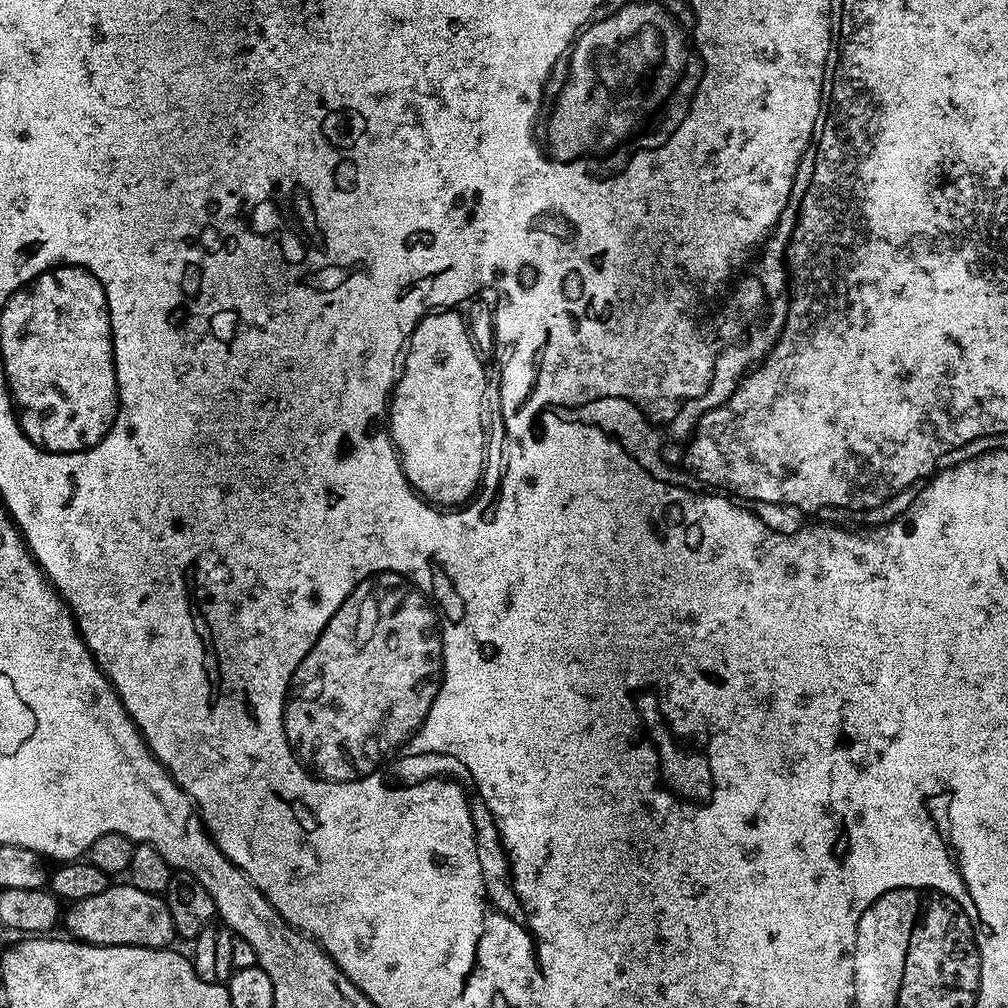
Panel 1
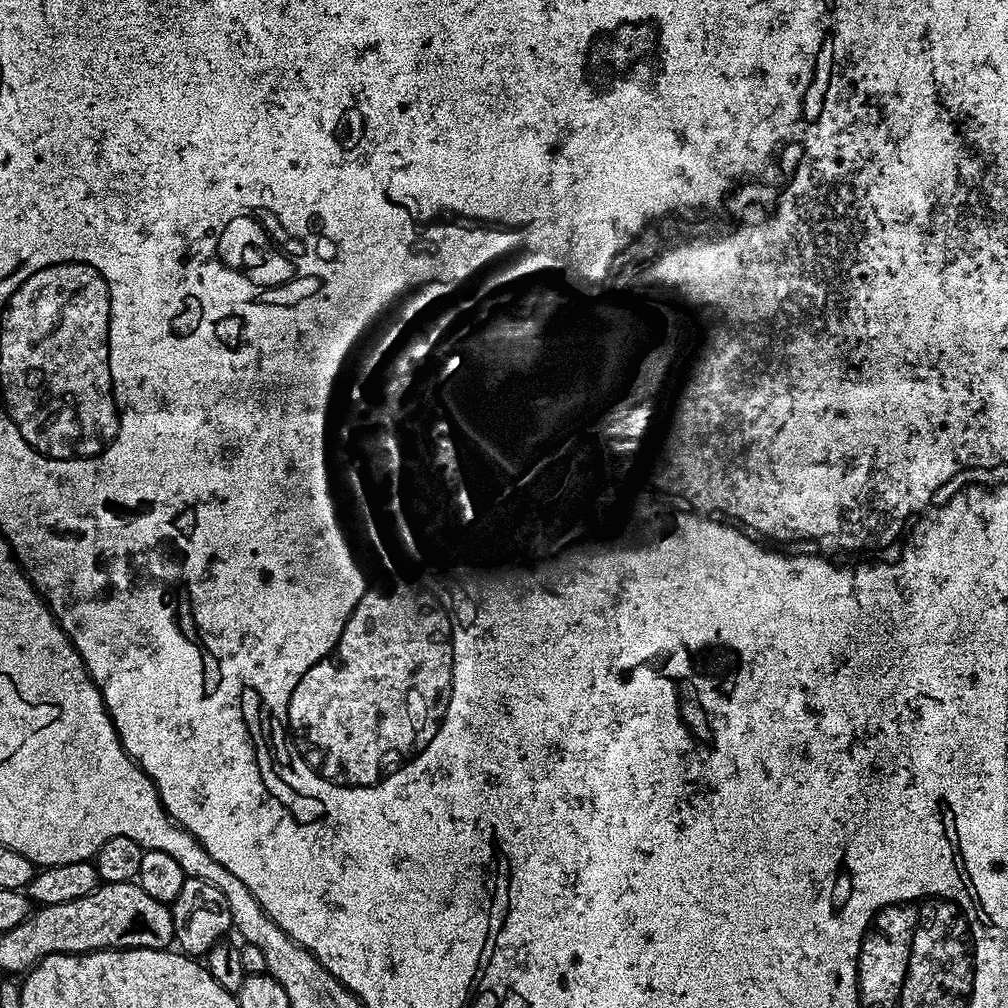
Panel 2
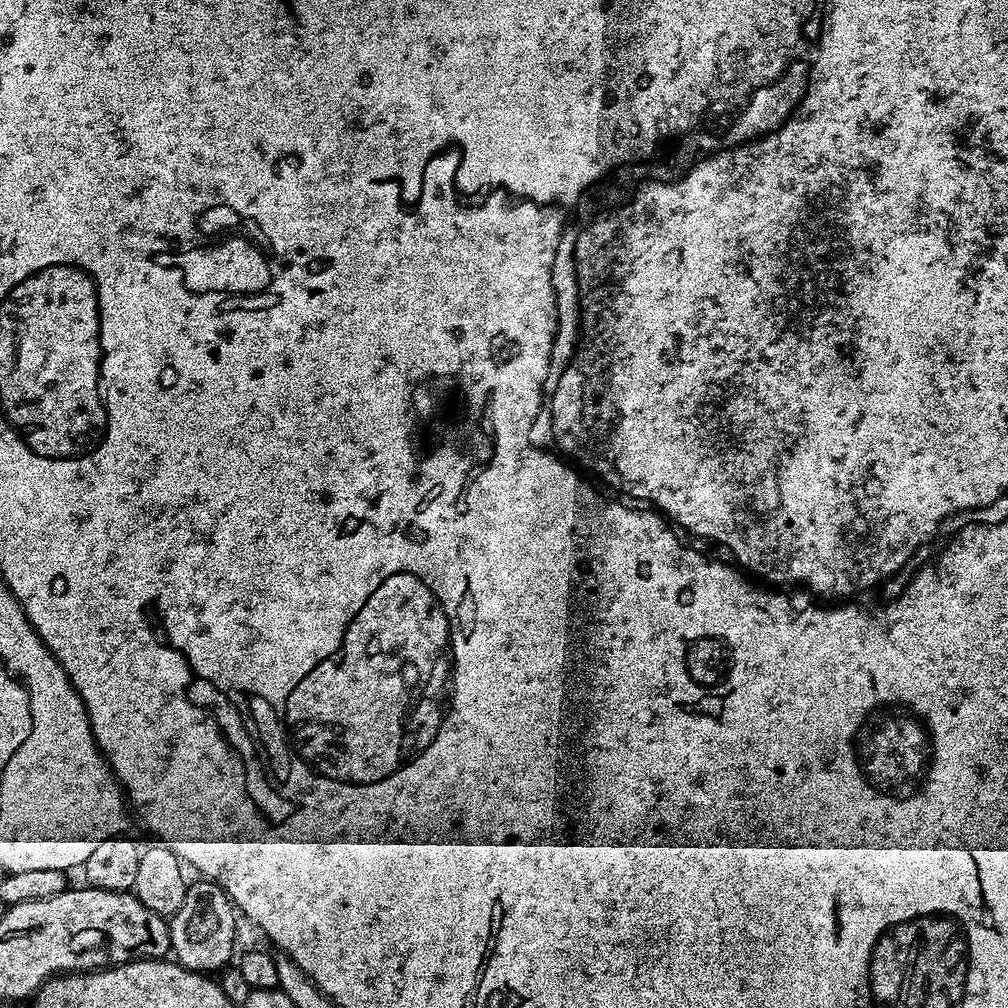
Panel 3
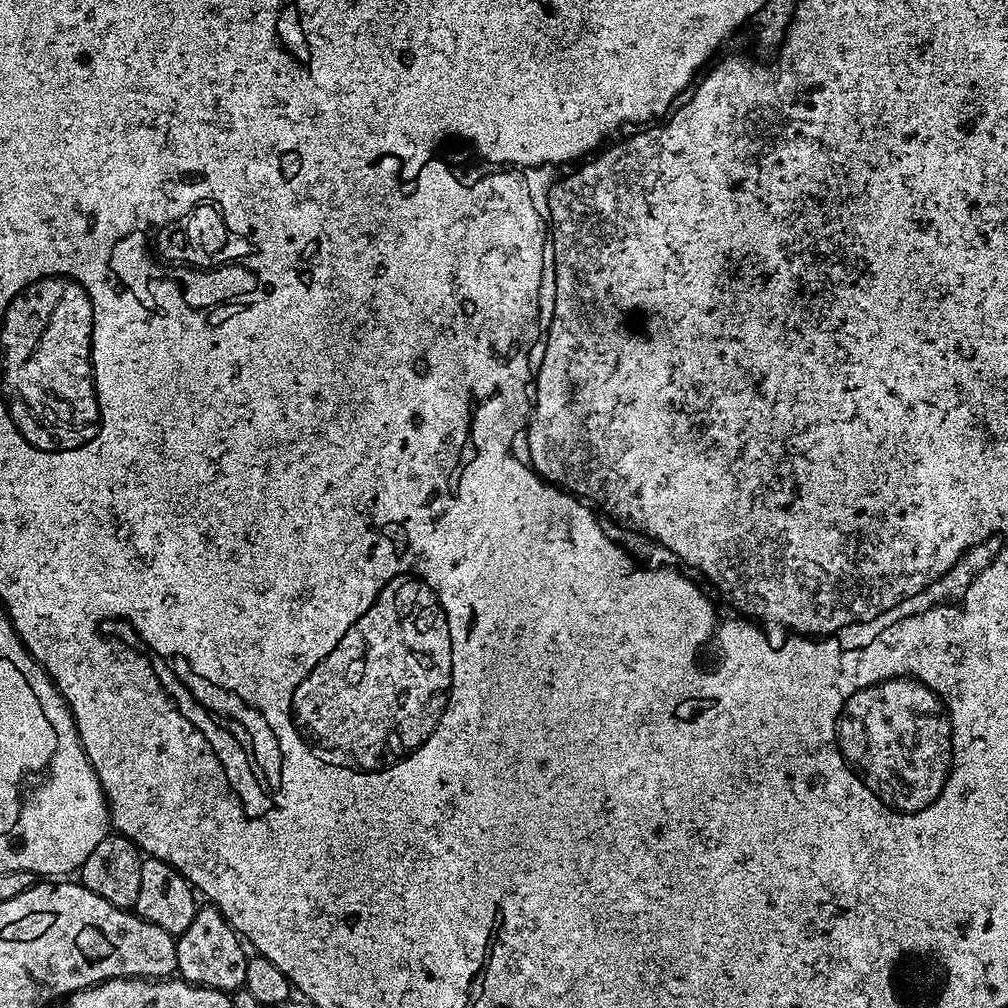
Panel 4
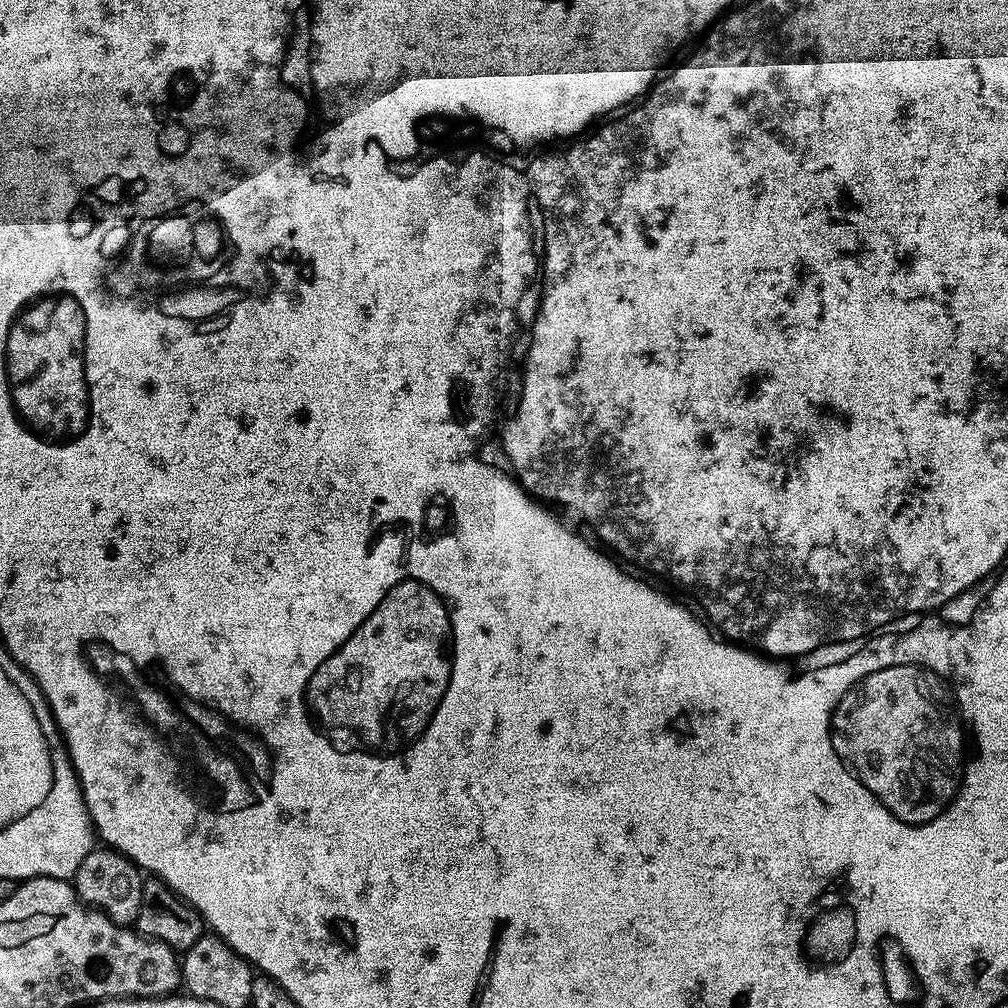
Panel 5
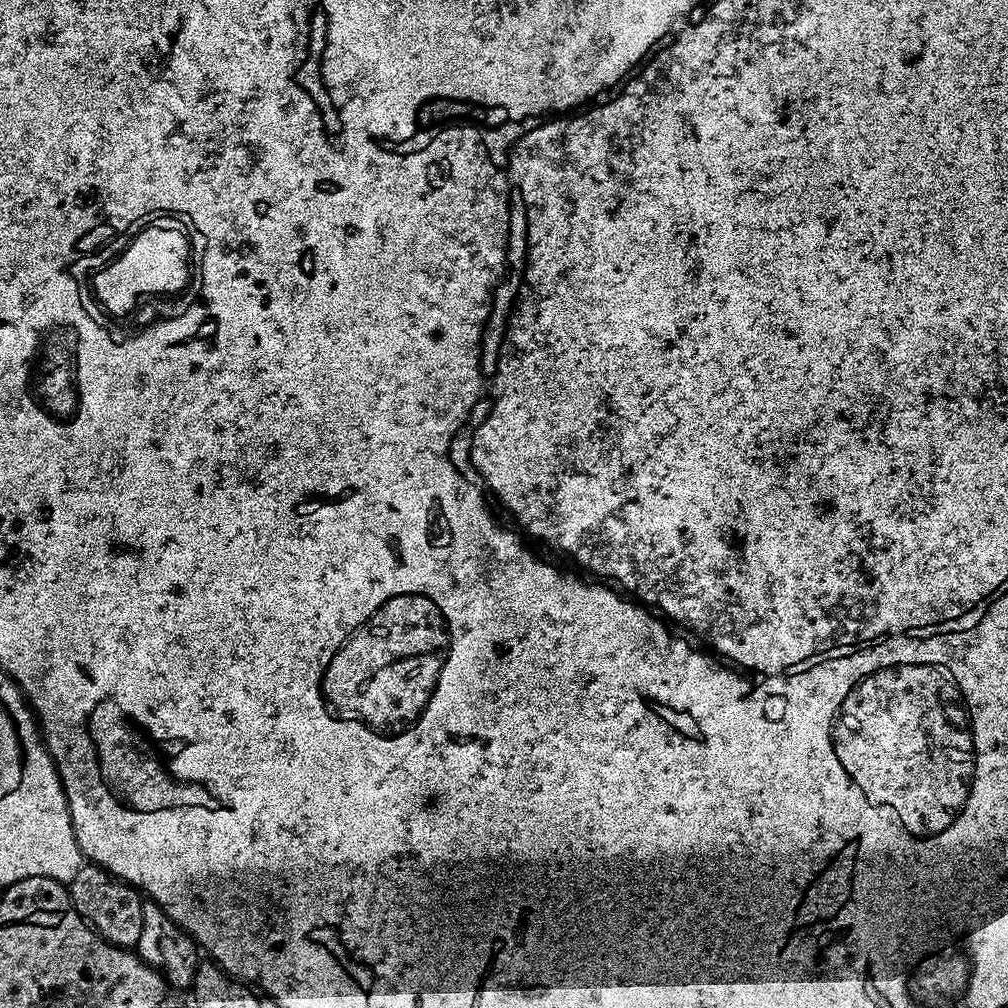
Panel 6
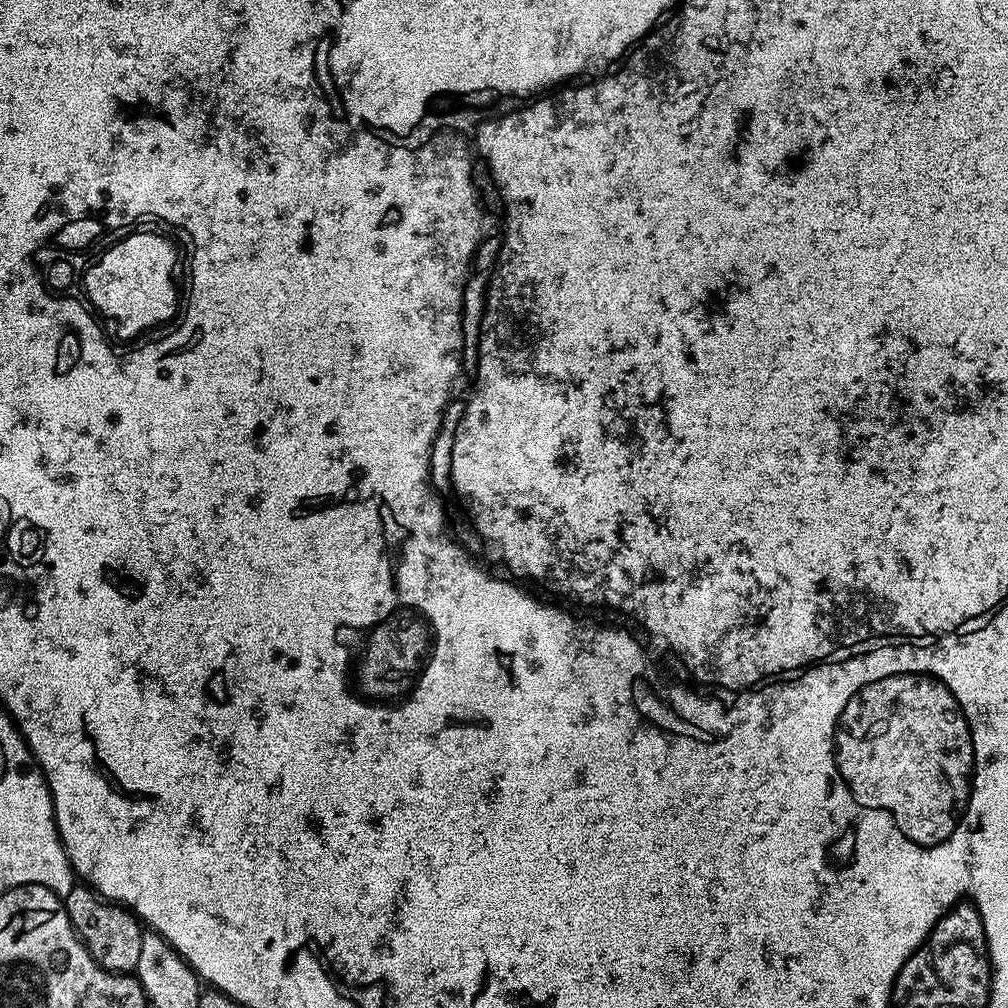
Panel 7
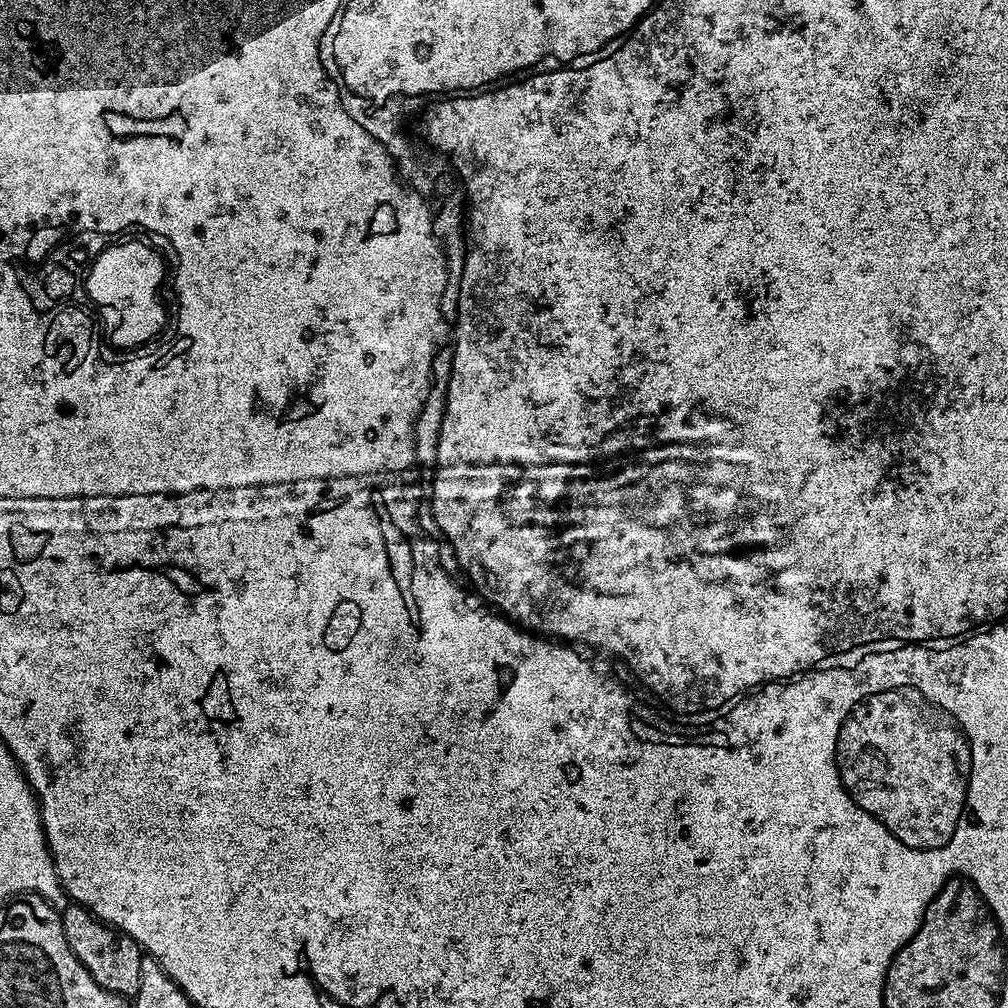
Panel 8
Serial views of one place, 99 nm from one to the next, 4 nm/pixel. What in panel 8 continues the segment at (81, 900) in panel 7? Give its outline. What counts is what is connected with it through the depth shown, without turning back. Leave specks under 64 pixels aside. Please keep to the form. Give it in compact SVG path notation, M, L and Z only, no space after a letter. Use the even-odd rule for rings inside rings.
M75 902L69 903L60 912L60 921L70 950L76 955L81 966L92 975L94 982L98 982L98 986L108 992L125 998L135 997L142 978L142 962L146 958L140 943L119 928L105 924L89 908L83 908Z

